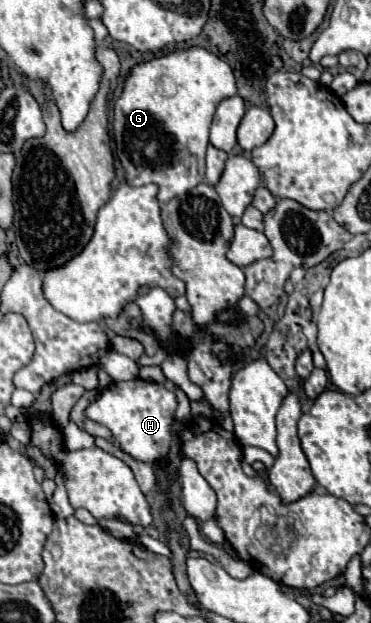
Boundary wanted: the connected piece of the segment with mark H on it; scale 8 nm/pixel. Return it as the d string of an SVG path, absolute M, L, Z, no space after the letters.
M134 378L130 382L112 382L94 400L94 422L106 426L112 432L118 446L134 460L156 464L166 458L174 440L172 422L176 406L176 394L166 390L162 384L146 382L140 378Z

